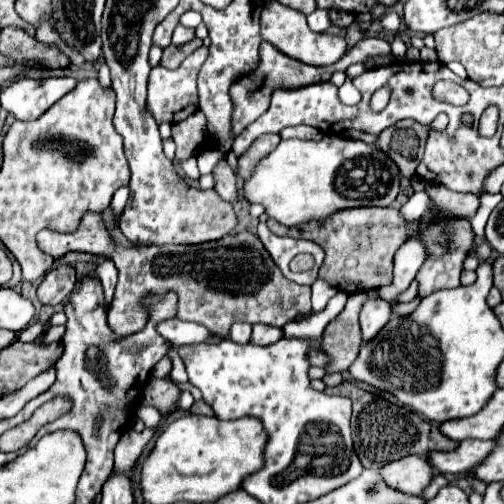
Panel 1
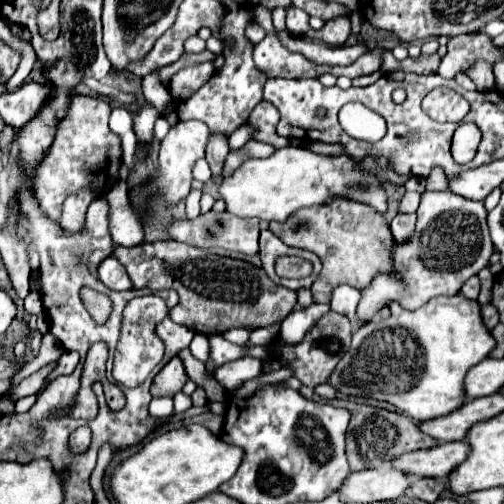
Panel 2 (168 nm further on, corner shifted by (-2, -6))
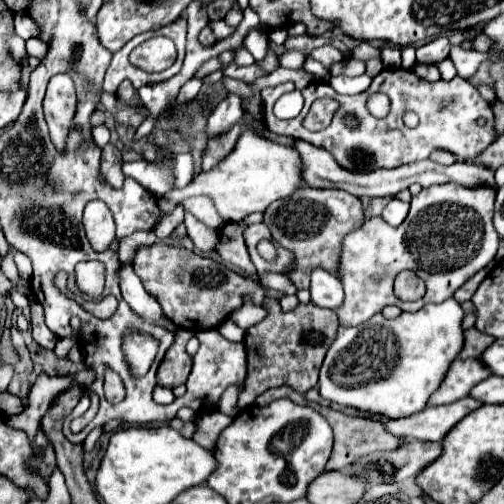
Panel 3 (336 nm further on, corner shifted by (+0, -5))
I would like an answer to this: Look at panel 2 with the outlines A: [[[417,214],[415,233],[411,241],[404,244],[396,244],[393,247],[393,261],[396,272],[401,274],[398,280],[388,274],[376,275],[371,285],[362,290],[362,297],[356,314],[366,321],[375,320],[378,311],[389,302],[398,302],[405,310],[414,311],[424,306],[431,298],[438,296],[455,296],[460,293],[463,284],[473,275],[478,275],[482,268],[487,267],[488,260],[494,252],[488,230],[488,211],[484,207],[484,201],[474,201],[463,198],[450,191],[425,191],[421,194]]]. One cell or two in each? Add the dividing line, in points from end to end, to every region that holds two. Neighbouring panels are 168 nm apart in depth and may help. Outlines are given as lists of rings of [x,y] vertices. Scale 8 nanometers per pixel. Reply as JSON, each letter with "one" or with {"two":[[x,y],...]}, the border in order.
{"A":"one"}

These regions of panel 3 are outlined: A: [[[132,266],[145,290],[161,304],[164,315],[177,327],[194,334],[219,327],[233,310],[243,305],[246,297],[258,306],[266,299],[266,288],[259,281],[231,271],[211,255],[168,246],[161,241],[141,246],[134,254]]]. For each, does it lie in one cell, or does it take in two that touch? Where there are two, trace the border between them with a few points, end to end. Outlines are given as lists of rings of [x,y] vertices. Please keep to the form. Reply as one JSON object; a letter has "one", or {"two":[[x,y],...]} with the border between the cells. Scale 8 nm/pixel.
{"A":"one"}

